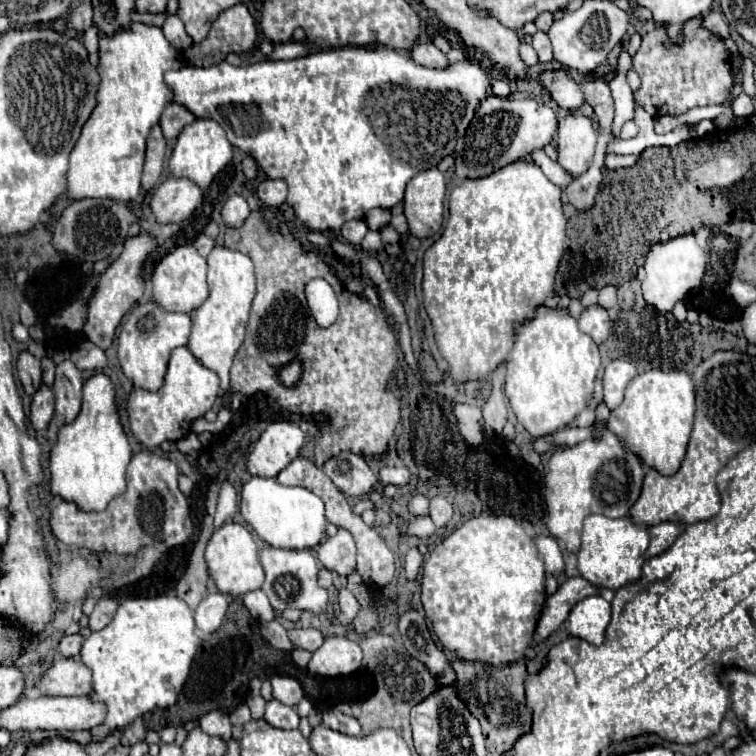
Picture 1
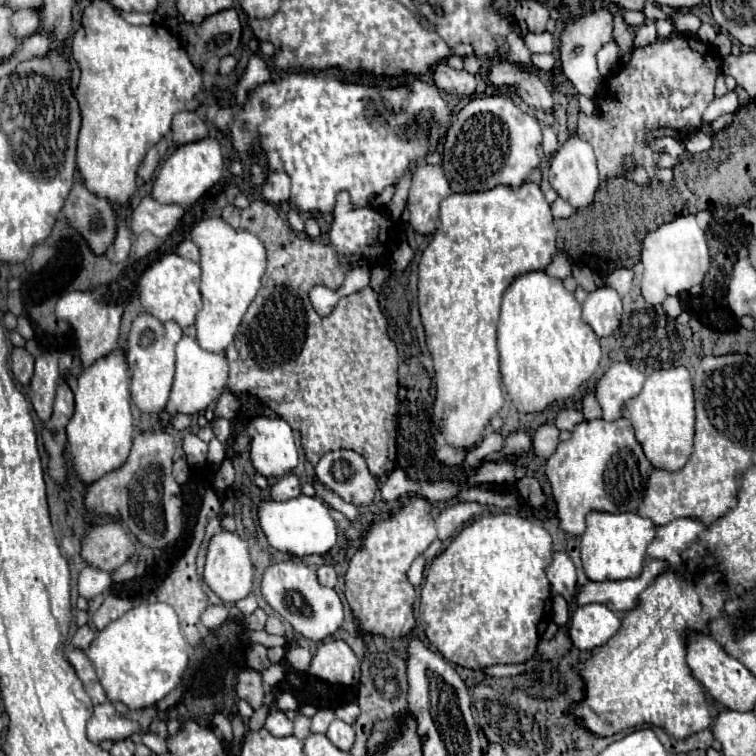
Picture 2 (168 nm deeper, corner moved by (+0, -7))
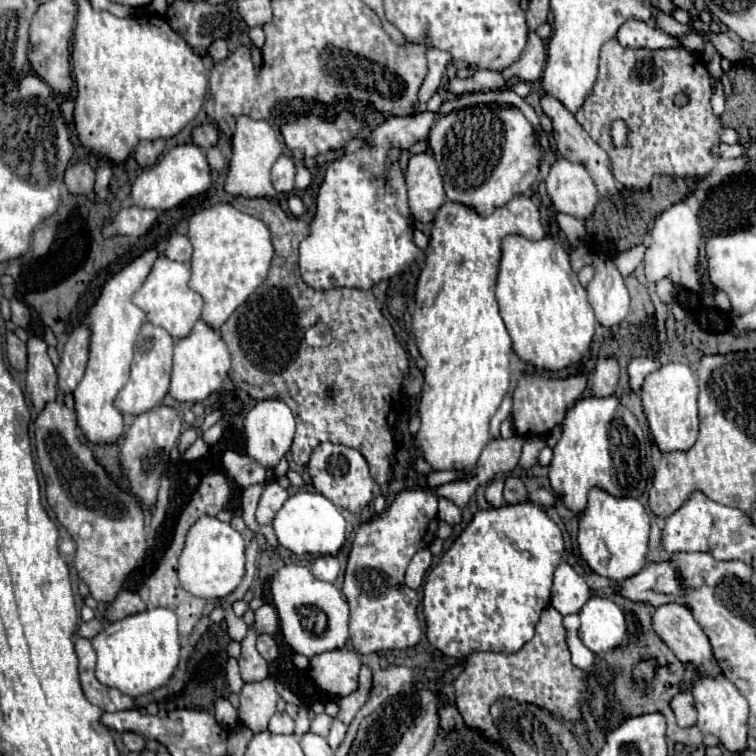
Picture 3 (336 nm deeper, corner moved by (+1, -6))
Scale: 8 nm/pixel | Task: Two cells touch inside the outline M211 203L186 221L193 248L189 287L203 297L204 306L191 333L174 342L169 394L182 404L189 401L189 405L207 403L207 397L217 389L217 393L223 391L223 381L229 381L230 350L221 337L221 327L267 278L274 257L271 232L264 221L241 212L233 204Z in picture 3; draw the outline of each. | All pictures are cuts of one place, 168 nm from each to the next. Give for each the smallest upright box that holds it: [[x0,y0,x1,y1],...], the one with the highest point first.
[[186,203,274,331],[169,318,230,405]]

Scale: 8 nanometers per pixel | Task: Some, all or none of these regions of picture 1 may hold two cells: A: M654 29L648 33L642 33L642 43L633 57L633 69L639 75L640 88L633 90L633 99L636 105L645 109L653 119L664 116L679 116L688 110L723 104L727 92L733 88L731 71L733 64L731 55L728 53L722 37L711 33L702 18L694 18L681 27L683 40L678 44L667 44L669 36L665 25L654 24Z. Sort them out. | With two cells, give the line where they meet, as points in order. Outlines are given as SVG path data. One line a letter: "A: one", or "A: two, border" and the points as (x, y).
A: one

